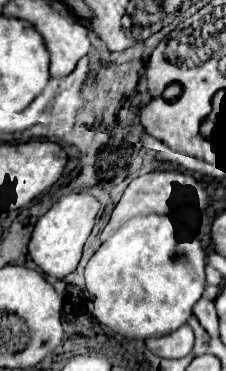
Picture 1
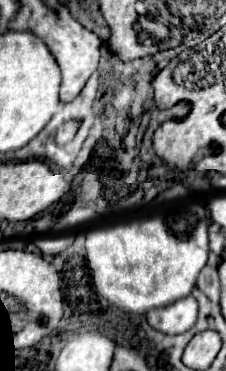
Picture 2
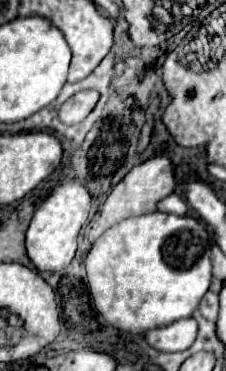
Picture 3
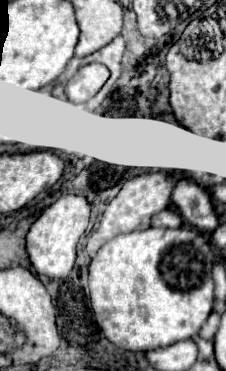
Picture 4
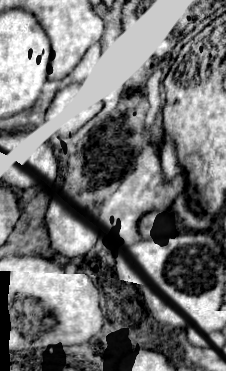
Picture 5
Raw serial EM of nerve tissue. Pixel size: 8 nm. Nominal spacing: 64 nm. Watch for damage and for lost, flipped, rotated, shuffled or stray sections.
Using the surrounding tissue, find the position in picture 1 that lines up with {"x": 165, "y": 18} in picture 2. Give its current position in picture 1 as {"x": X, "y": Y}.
{"x": 158, "y": 2}

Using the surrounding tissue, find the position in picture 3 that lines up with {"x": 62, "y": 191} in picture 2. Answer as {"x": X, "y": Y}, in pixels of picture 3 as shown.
{"x": 47, "y": 171}

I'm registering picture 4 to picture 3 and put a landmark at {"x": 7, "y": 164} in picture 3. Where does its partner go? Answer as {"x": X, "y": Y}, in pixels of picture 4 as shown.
{"x": 4, "y": 181}

